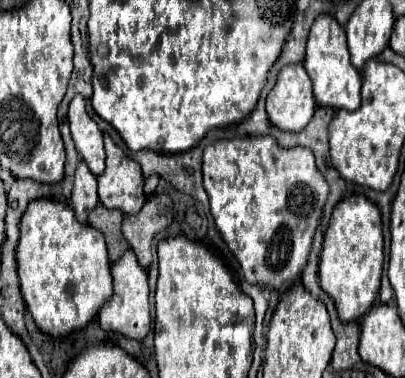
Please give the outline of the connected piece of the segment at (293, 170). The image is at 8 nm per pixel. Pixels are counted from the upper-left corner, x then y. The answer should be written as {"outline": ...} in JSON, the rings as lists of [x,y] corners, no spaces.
{"outline":[[[244,136],[232,140],[216,140],[204,148],[204,188],[210,196],[210,208],[218,232],[238,258],[244,278],[252,284],[282,288],[294,280],[308,262],[310,246],[322,206],[328,196],[328,184],[316,168],[310,148],[282,148],[272,136]]]}

